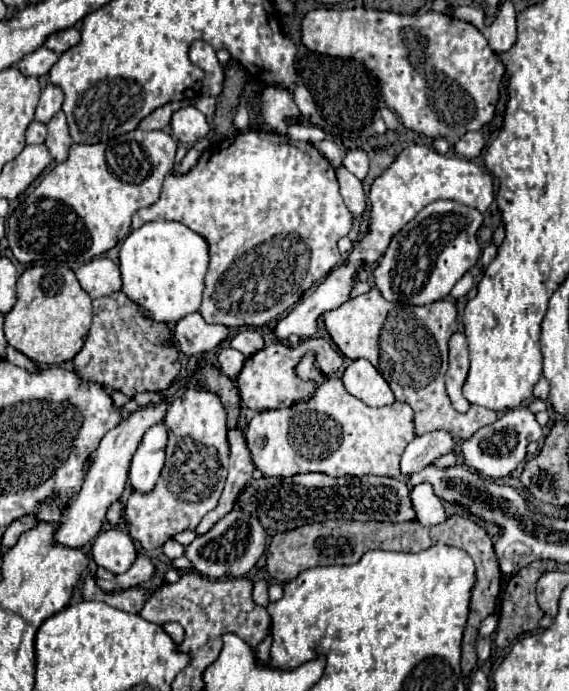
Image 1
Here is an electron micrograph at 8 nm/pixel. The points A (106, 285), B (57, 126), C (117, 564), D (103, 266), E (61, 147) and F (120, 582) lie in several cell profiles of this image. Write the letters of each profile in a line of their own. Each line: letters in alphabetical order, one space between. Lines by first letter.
A D
B E
C
F

